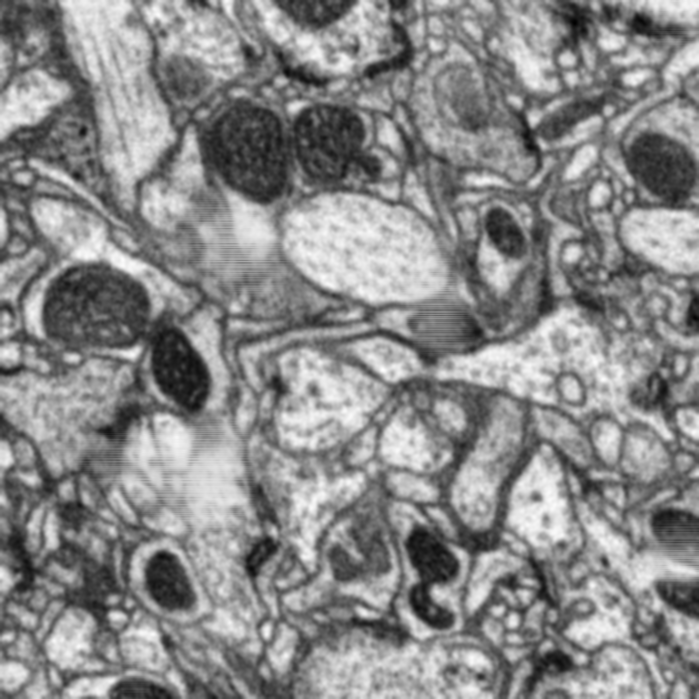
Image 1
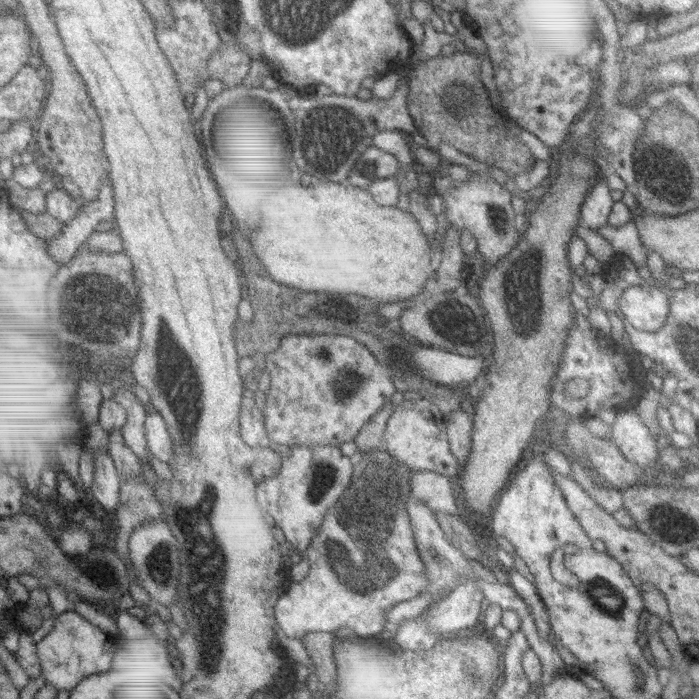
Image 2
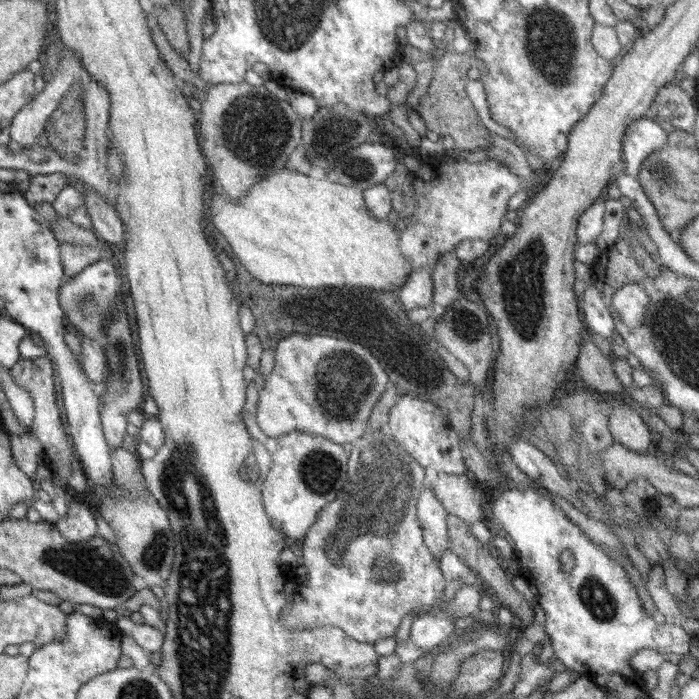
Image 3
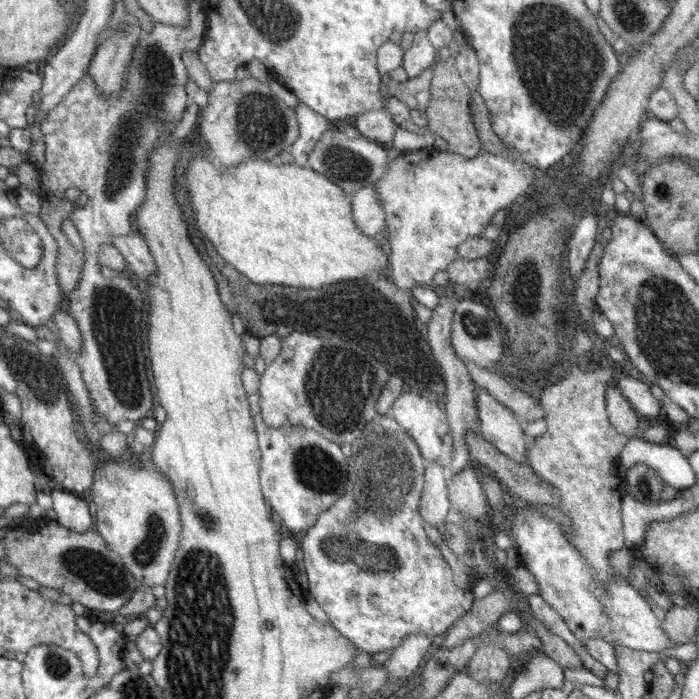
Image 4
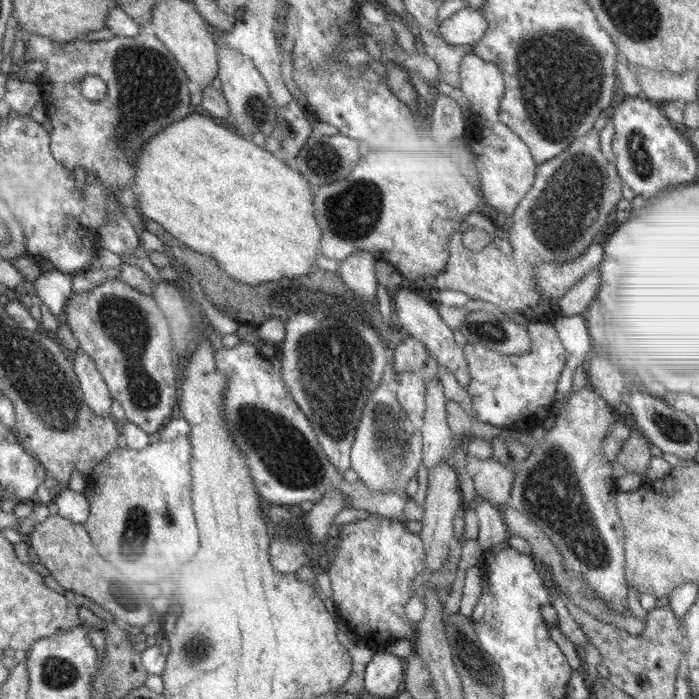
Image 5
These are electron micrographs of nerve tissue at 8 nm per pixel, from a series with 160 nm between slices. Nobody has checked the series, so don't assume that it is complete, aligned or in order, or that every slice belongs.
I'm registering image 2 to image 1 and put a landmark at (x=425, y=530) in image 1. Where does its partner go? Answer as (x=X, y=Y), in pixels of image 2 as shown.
(x=425, y=530)

